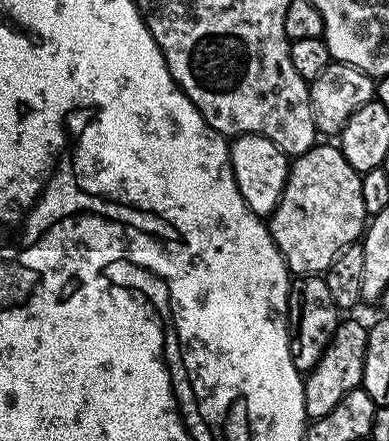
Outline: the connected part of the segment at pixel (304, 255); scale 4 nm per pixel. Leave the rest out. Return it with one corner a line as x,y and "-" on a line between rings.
317,145
291,160
284,192
267,224
293,276
327,271
342,249
363,236
366,216
360,176
336,145

